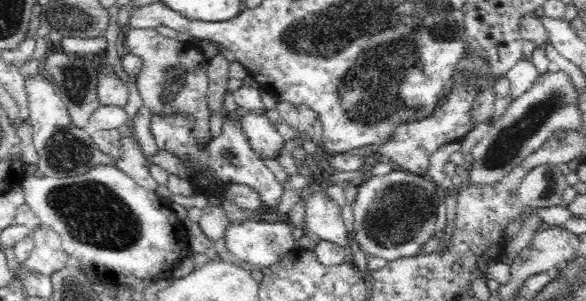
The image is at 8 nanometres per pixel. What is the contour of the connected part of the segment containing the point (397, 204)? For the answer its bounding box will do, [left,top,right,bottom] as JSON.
[352,168,441,261]

